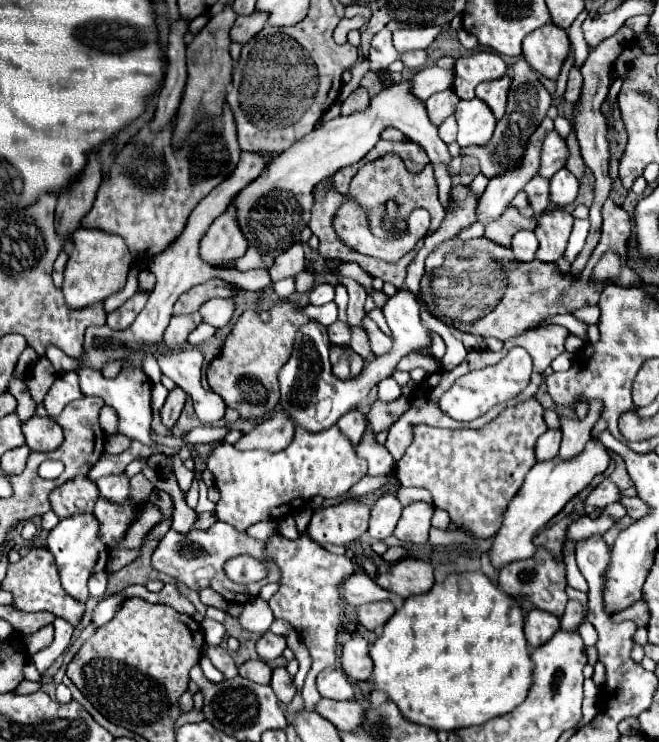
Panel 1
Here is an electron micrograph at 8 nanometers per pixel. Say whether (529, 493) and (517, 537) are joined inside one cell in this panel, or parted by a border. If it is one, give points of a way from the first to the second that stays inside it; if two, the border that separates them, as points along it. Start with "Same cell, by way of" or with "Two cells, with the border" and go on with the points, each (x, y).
Same cell, by way of (516, 515)

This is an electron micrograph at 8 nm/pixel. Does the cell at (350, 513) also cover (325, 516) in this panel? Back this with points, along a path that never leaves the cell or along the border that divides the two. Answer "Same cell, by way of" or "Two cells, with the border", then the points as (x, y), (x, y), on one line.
Same cell, by way of (338, 518)

